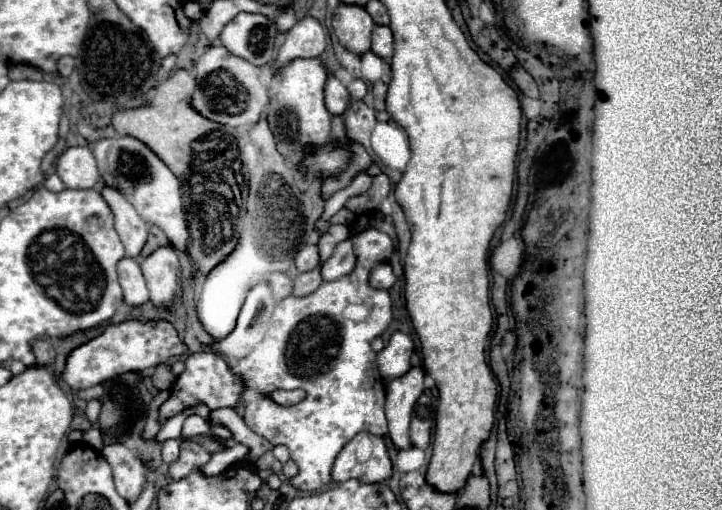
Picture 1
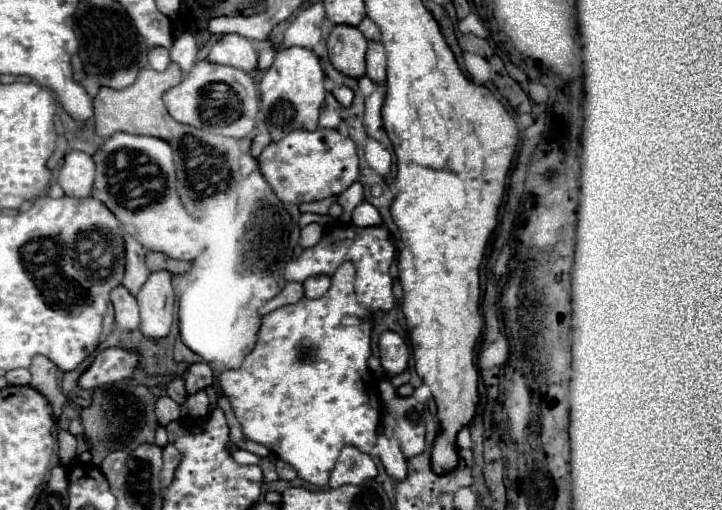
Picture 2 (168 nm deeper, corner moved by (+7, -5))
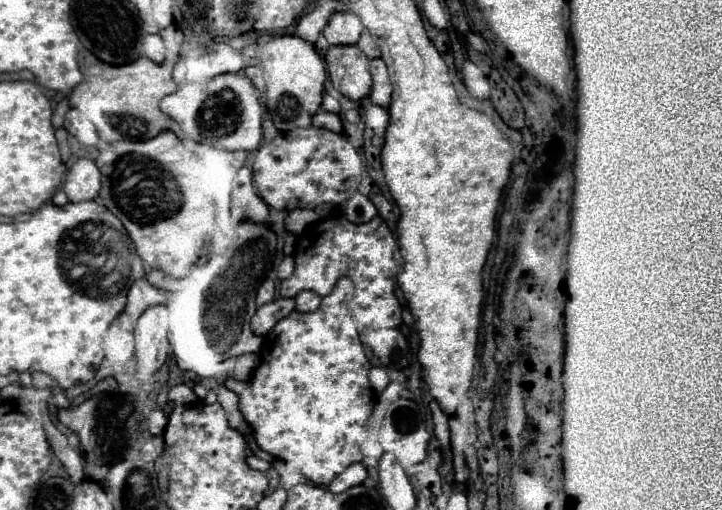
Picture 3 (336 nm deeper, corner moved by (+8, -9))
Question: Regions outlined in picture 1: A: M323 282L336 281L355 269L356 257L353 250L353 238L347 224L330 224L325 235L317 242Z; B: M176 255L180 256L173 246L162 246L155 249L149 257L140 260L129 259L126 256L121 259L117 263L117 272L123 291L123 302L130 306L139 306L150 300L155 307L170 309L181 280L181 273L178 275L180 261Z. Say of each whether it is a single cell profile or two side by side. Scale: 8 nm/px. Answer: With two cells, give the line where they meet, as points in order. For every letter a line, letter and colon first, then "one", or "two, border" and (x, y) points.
A: two, border (351, 237), (346, 237), (322, 263)
B: two, border (140, 260), (141, 275), (144, 279), (149, 299)

